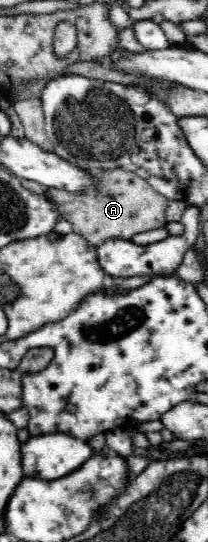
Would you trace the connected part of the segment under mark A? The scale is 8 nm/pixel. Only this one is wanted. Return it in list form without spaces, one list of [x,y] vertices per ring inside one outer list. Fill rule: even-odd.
[[[93,170],[94,179],[98,183],[98,191],[94,195],[78,195],[68,191],[49,189],[49,194],[59,206],[62,218],[72,225],[74,234],[85,238],[88,244],[100,246],[106,240],[131,240],[132,236],[152,230],[166,229],[165,216],[169,198],[158,193],[143,178],[127,170]]]

